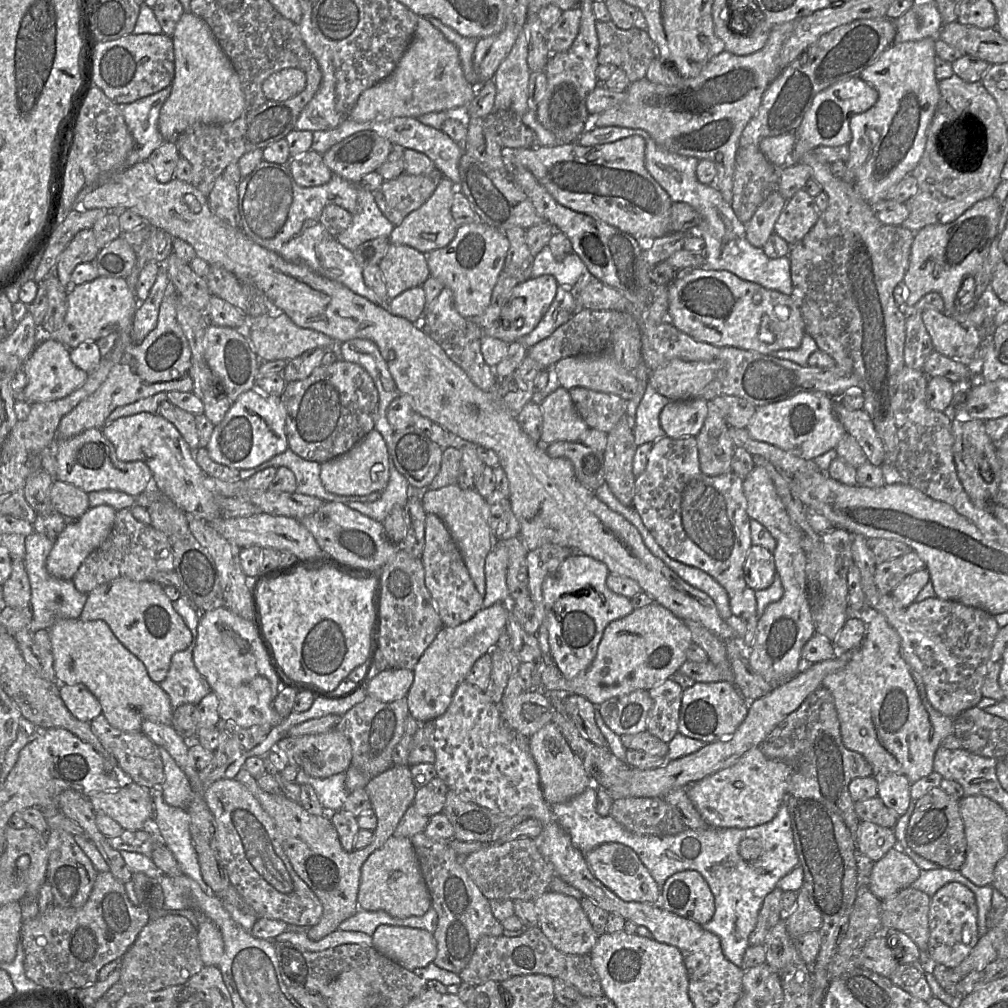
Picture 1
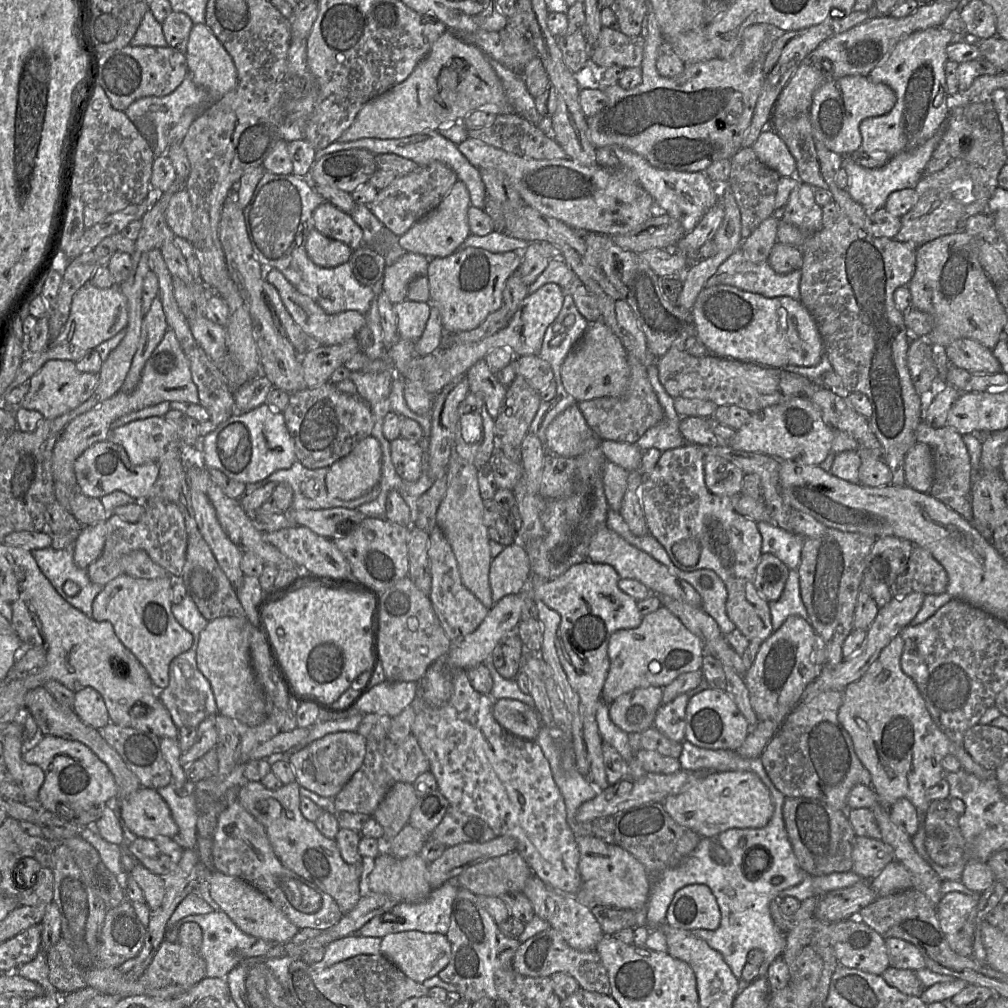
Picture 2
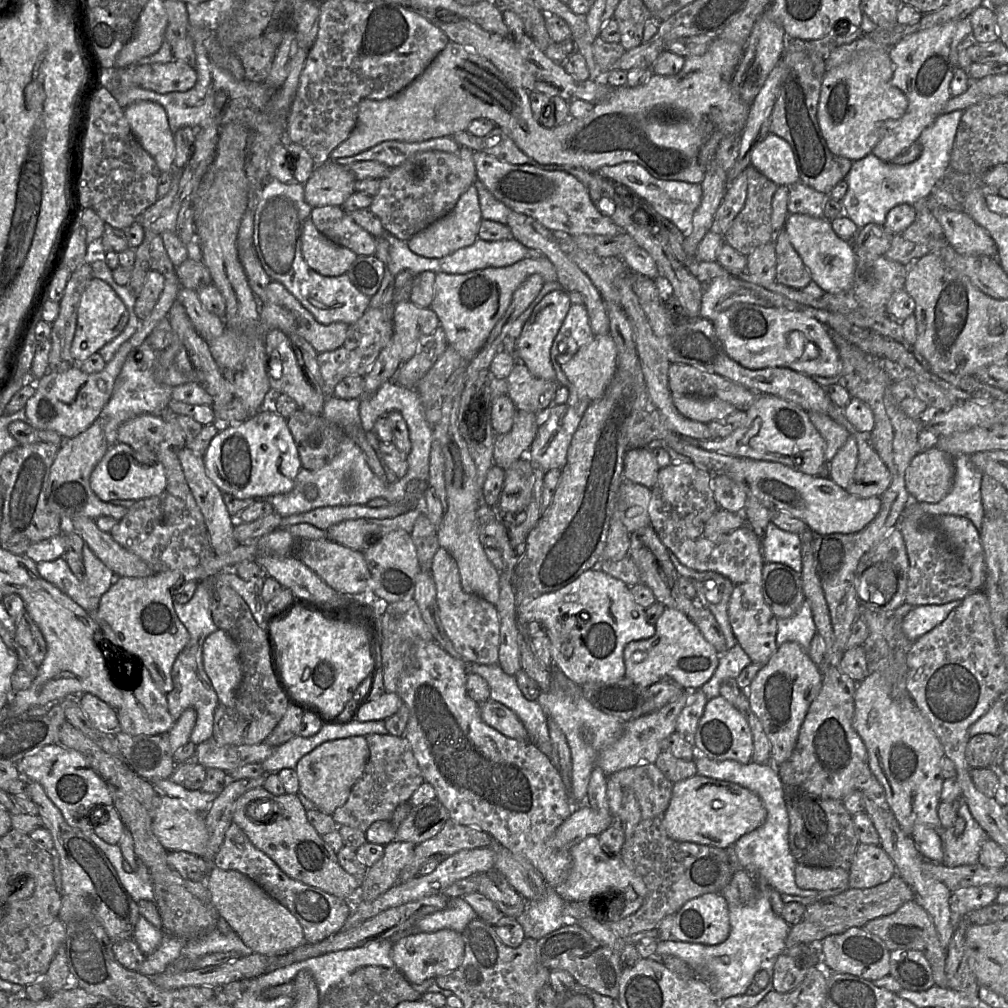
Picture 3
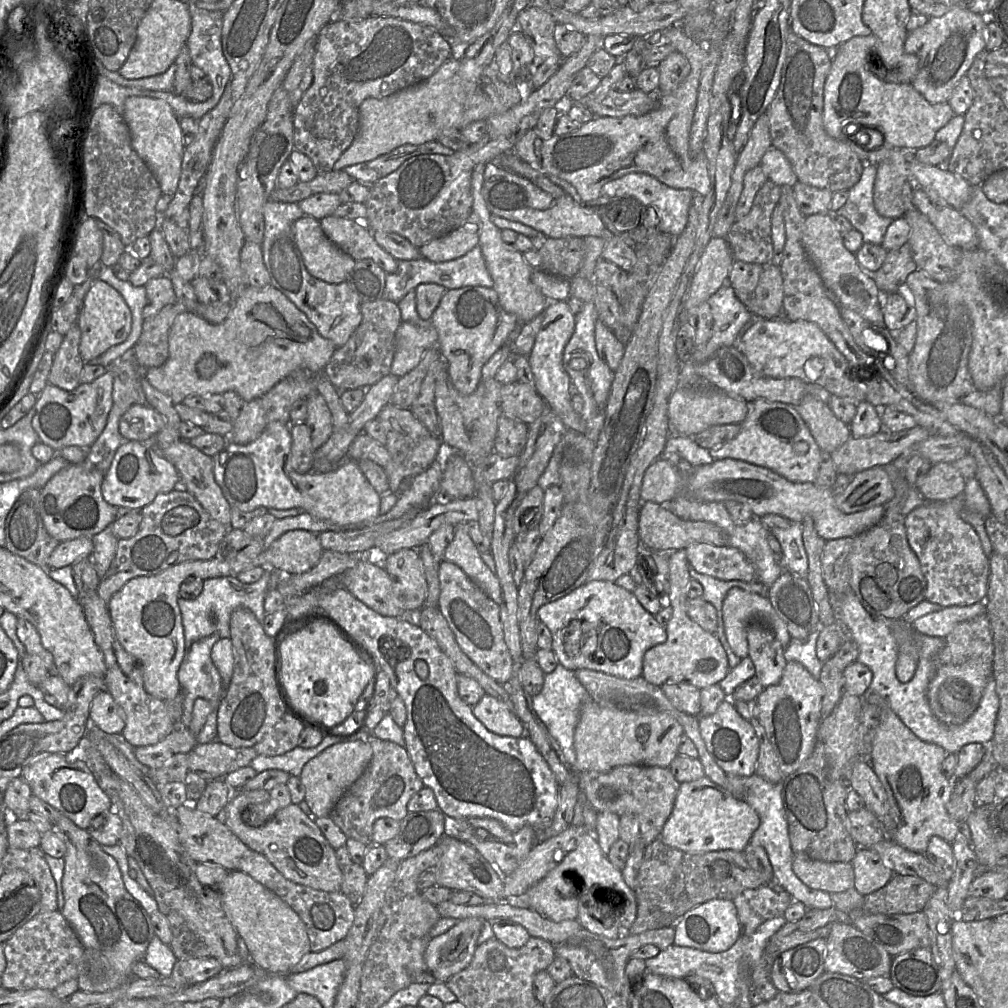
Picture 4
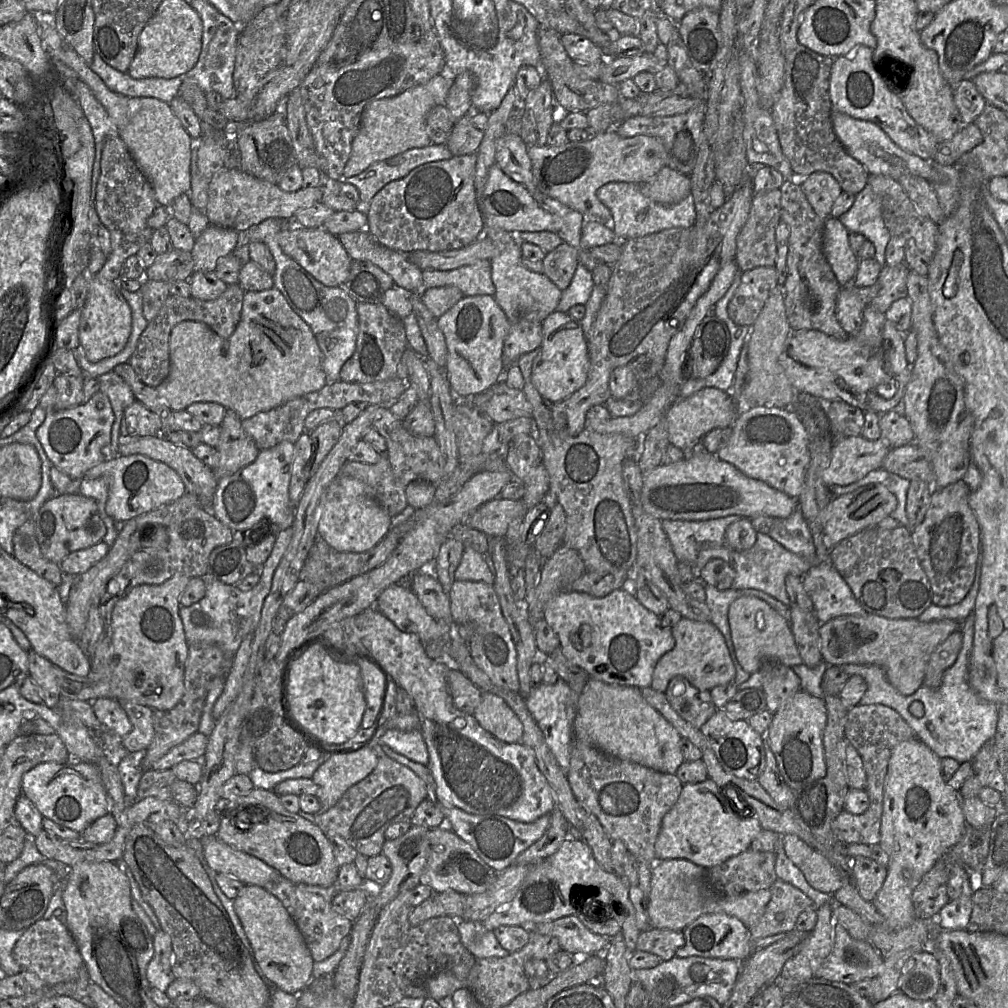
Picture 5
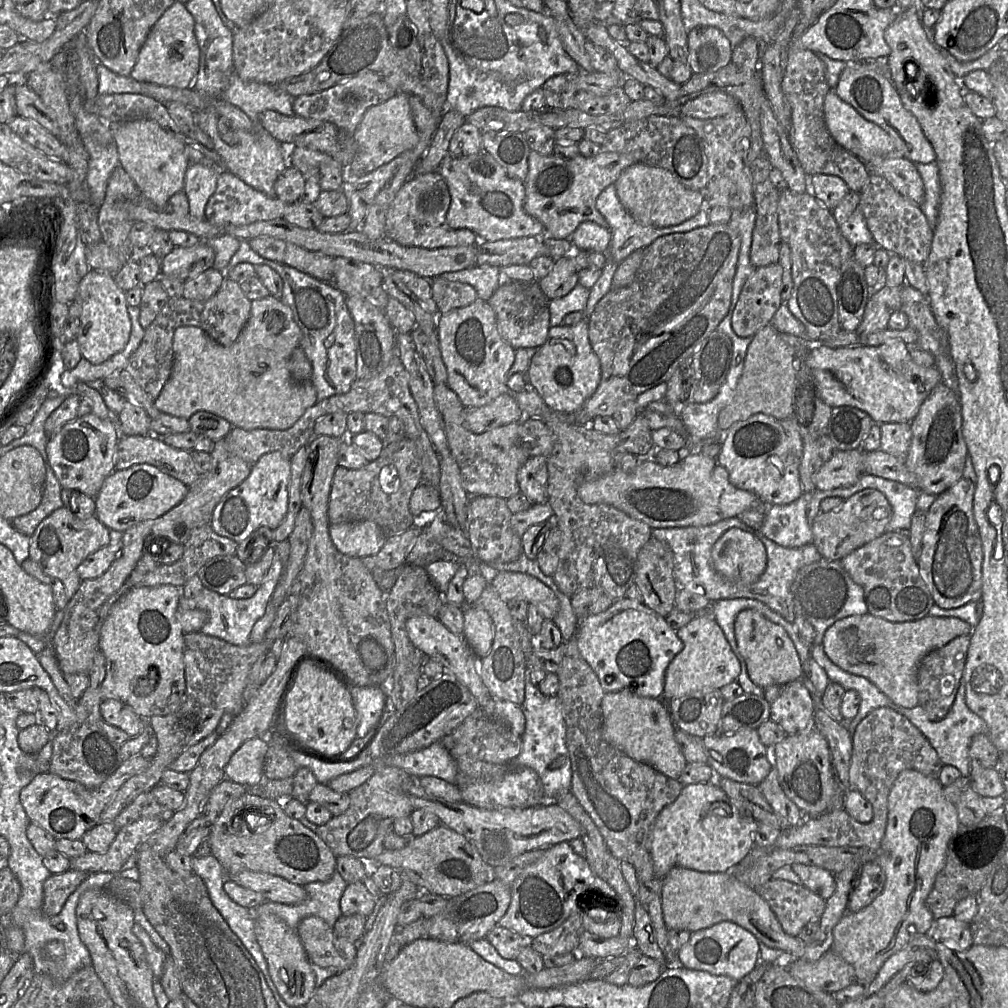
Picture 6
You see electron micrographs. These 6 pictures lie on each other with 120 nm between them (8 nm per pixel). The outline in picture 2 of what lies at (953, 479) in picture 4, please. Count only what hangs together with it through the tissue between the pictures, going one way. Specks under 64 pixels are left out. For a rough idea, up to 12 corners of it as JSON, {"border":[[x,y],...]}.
{"border":[[913,445],[904,459],[905,485],[929,493],[932,449]]}

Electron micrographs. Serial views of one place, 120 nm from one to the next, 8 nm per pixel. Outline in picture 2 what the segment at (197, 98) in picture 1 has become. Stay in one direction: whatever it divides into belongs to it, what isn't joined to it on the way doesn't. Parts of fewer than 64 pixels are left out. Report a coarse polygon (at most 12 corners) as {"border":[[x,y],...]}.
{"border":[[194,24],[188,76],[209,105],[237,85],[235,64],[206,24]]}

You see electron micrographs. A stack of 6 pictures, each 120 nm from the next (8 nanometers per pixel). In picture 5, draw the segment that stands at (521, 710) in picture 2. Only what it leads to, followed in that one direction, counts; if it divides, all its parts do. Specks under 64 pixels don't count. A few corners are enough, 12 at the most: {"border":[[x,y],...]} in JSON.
{"border":[[482,692],[473,716],[506,743],[521,742],[522,722],[505,700]]}

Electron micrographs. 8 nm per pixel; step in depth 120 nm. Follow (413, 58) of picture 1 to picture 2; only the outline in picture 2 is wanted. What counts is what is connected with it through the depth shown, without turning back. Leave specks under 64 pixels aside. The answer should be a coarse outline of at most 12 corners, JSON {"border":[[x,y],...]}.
{"border":[[446,30],[339,140],[398,139],[512,111],[486,56]]}

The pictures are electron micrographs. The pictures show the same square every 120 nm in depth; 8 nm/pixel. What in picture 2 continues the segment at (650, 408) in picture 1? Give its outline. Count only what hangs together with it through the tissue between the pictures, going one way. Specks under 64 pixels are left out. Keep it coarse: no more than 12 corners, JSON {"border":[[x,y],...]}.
{"border":[[656,364],[647,370],[664,418],[635,445],[663,452],[688,444],[679,431],[674,398],[662,386]]}

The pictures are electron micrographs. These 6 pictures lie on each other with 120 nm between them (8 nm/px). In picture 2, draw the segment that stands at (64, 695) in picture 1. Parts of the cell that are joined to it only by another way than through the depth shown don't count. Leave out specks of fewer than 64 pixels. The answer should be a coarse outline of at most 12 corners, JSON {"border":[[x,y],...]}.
{"border":[[75,691],[73,711],[97,730],[111,722],[103,697]]}

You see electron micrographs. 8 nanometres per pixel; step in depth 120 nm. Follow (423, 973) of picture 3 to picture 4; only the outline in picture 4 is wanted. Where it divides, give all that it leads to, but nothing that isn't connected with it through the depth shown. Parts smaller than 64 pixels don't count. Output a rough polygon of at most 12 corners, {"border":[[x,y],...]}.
{"border":[[460,919],[429,940],[436,981],[469,966],[485,922]]}

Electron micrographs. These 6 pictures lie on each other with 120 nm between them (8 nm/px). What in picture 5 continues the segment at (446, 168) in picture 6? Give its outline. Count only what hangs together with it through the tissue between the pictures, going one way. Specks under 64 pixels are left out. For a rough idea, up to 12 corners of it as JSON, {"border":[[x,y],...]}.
{"border":[[497,163],[478,192],[484,225],[508,233],[558,233],[540,208]]}

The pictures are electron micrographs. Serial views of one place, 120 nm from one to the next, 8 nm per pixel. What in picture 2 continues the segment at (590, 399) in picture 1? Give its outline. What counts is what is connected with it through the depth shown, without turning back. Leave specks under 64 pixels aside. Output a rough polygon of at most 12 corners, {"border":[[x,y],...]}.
{"border":[[647,366],[625,392],[577,402],[600,440],[636,444],[663,418]]}

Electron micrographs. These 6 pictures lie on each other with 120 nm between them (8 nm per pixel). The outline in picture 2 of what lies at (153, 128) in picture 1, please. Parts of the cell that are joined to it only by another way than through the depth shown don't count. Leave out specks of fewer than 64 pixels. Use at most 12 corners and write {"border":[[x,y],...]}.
{"border":[[187,75],[165,96],[135,100],[123,112],[149,118],[155,156],[181,141],[208,107]]}

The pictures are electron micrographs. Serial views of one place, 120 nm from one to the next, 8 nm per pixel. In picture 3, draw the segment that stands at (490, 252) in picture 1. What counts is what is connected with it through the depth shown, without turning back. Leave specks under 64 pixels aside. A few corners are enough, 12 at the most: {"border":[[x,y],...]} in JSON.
{"border":[[548,258],[465,274],[436,273],[430,308],[470,363]]}

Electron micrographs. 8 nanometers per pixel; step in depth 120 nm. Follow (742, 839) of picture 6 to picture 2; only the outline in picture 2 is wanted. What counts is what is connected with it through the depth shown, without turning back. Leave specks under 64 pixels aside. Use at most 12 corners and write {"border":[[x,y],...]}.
{"border":[[750,771],[705,774],[663,805],[708,838],[763,828],[769,789]]}

